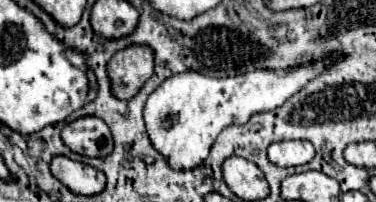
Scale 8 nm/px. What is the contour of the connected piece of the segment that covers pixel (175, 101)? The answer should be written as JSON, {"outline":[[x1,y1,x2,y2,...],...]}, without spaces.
{"outline":[[328,54,318,60,300,62,288,70,252,70,232,78,210,78,196,72,174,74,164,80,146,100,144,122,154,148,168,158,174,170,192,170,200,166,216,136,232,124,244,124,250,116,282,106,292,94,302,90,312,78,340,62,344,54]]}

